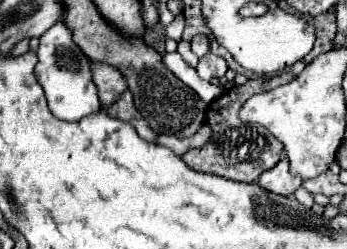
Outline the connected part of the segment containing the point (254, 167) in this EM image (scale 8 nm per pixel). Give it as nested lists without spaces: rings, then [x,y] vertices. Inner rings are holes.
[[[282,73],[282,75],[274,75],[274,77],[248,79],[240,87],[228,89],[222,97],[218,97],[214,103],[208,105],[206,125],[210,125],[210,129],[212,129],[210,141],[206,145],[198,147],[198,149],[190,149],[188,153],[184,153],[182,161],[190,169],[200,171],[200,173],[212,173],[212,175],[220,175],[220,177],[226,177],[226,179],[232,179],[232,181],[242,181],[242,183],[254,183],[264,171],[272,169],[278,163],[284,147],[264,127],[242,123],[238,119],[238,111],[240,111],[242,103],[246,103],[246,99],[250,99],[252,95],[274,89],[278,85],[284,85],[284,83],[292,81],[292,79],[294,79],[292,73]]]

